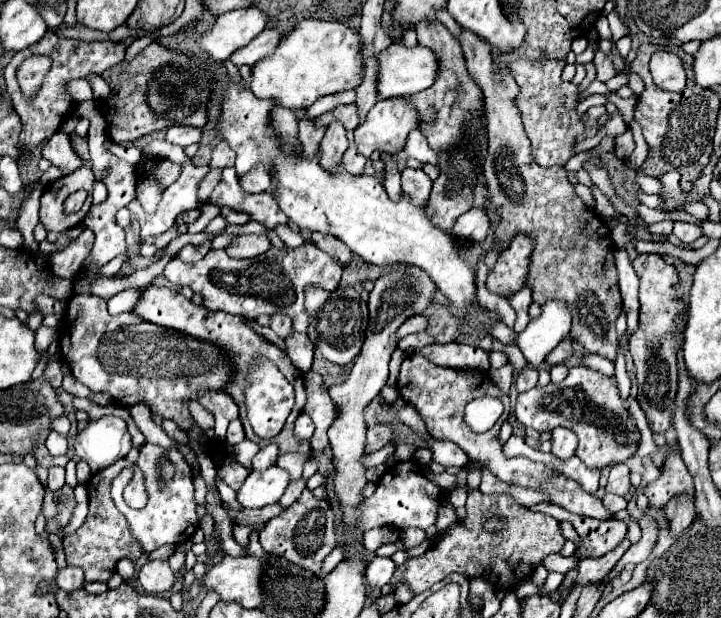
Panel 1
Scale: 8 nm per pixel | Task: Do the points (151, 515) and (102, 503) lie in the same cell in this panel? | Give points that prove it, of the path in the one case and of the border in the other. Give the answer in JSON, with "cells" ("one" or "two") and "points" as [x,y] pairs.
{"cells":"two","points":[[130,468],[122,470],[112,482],[111,497],[116,508],[126,517],[130,534],[140,543],[145,553]]}

